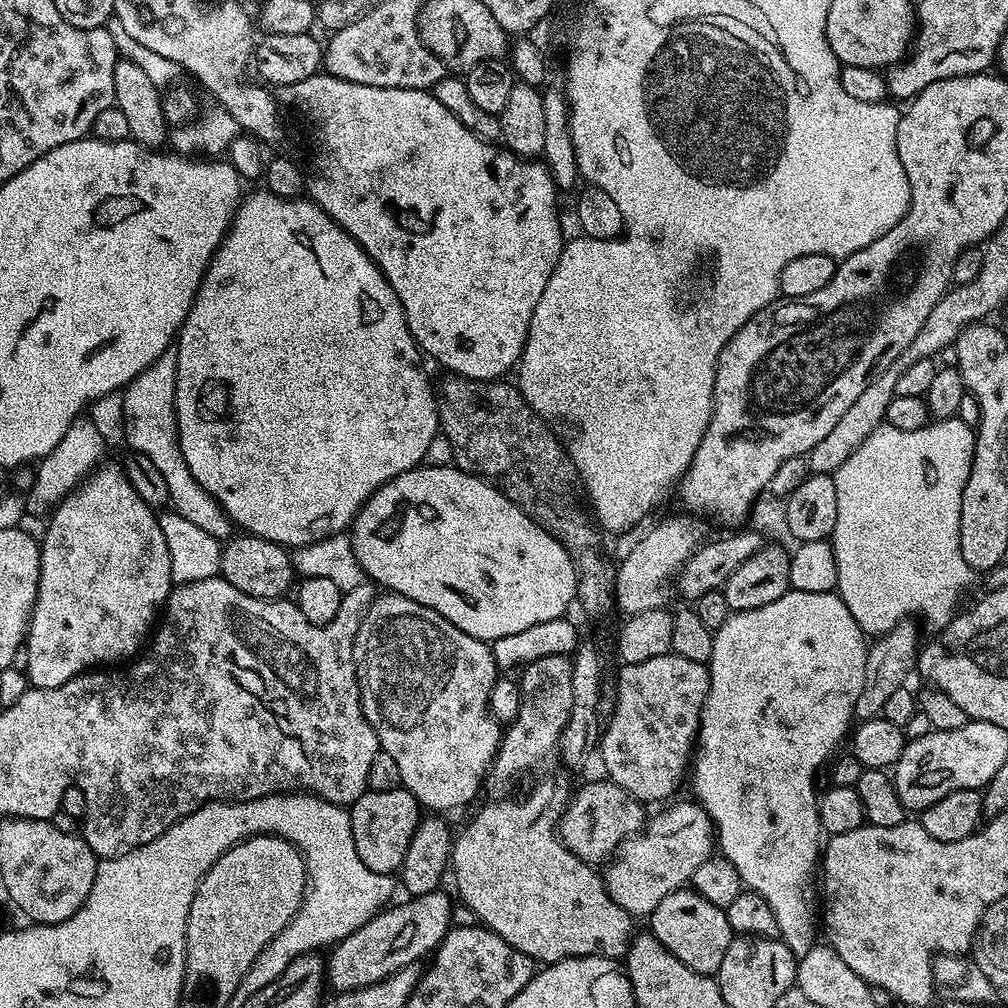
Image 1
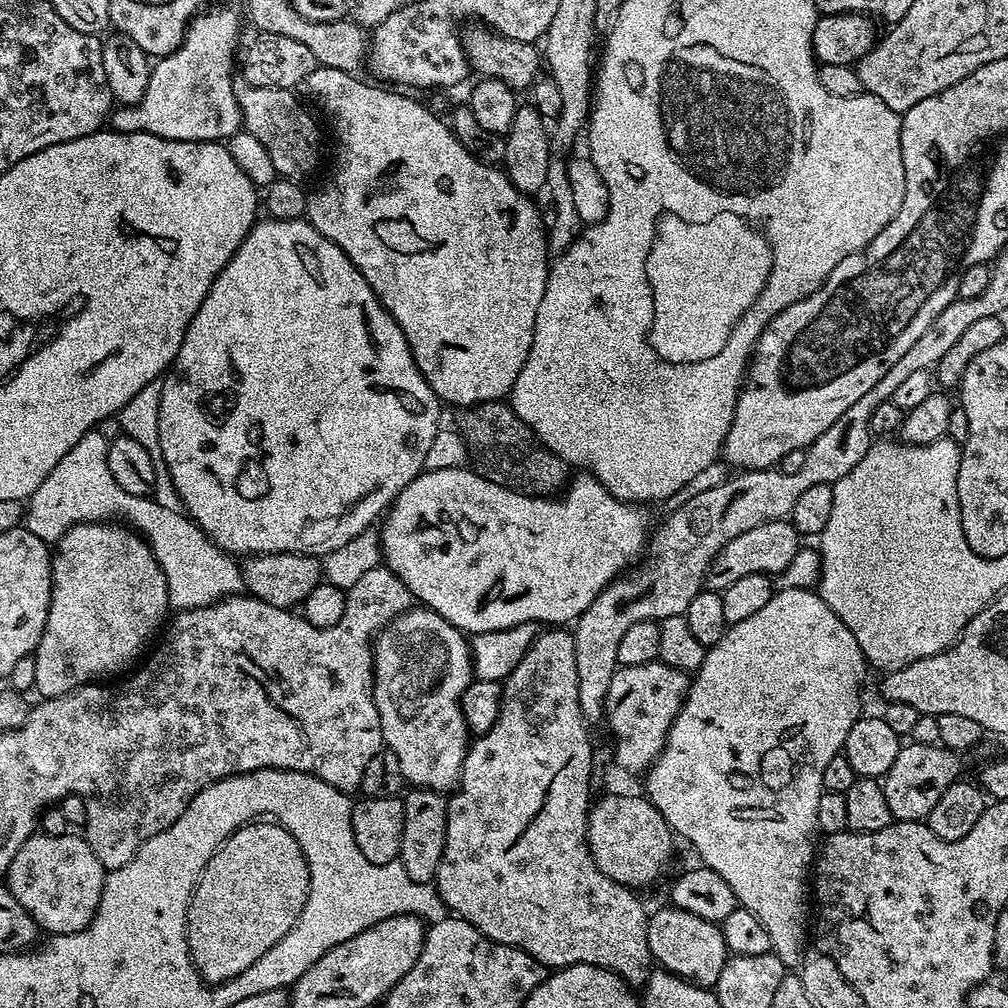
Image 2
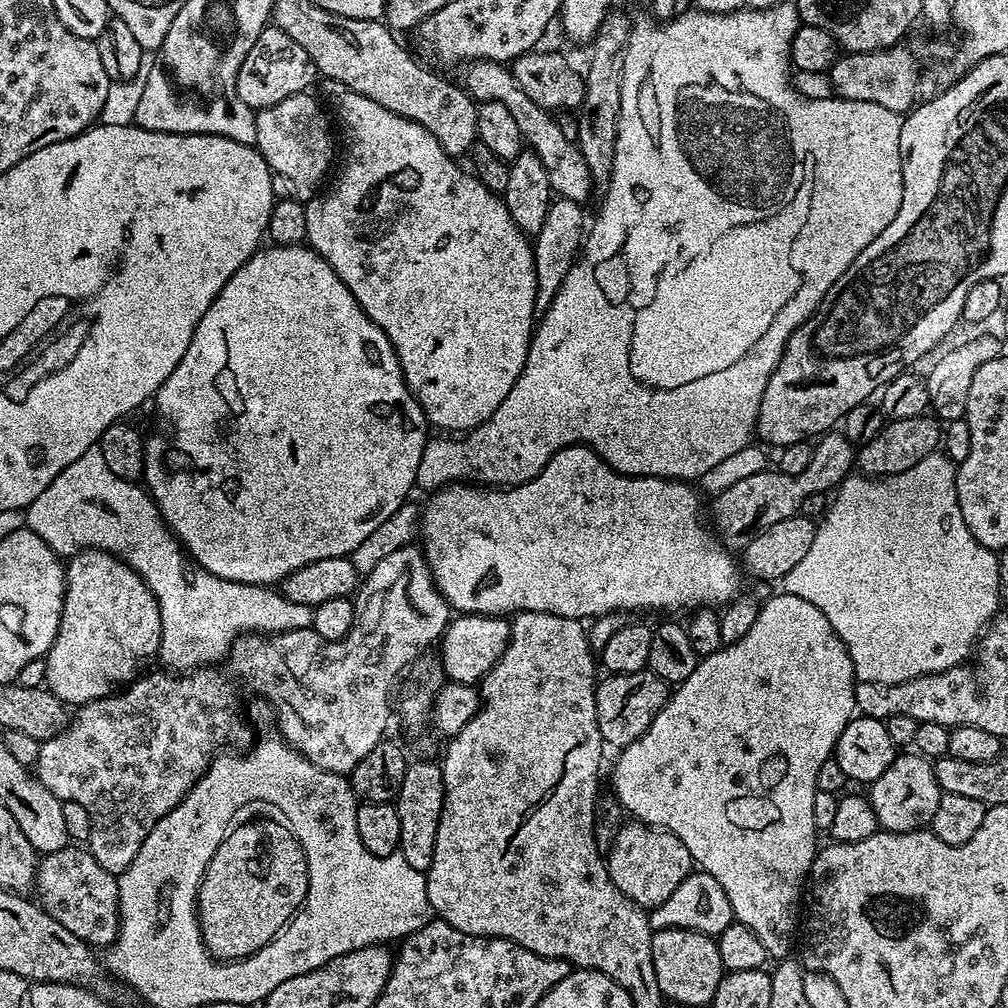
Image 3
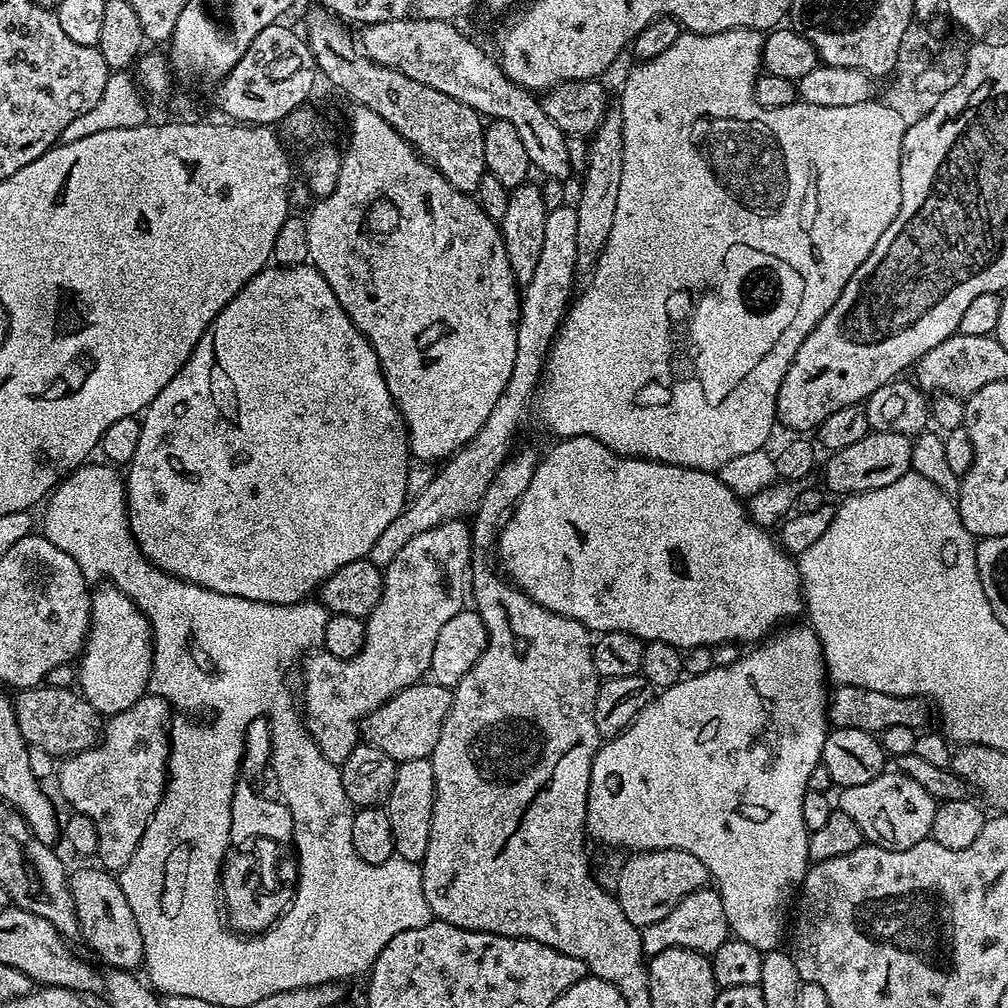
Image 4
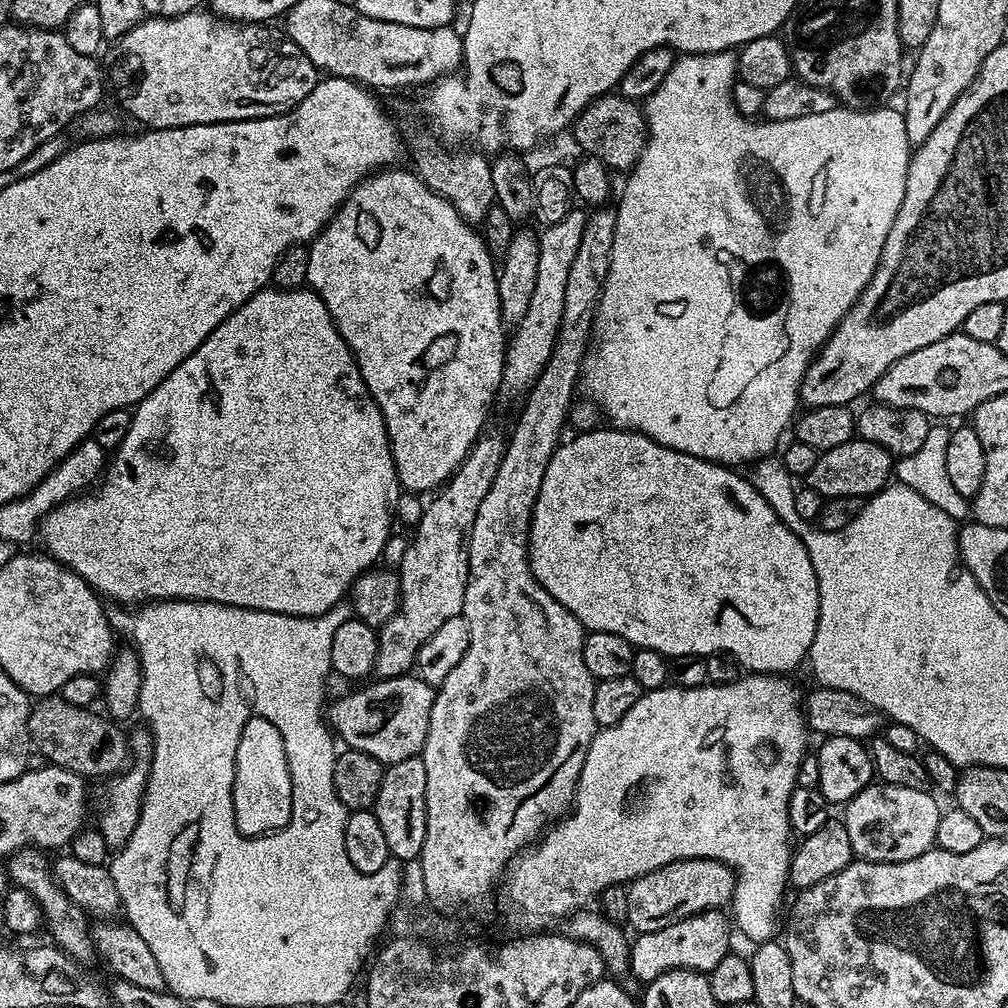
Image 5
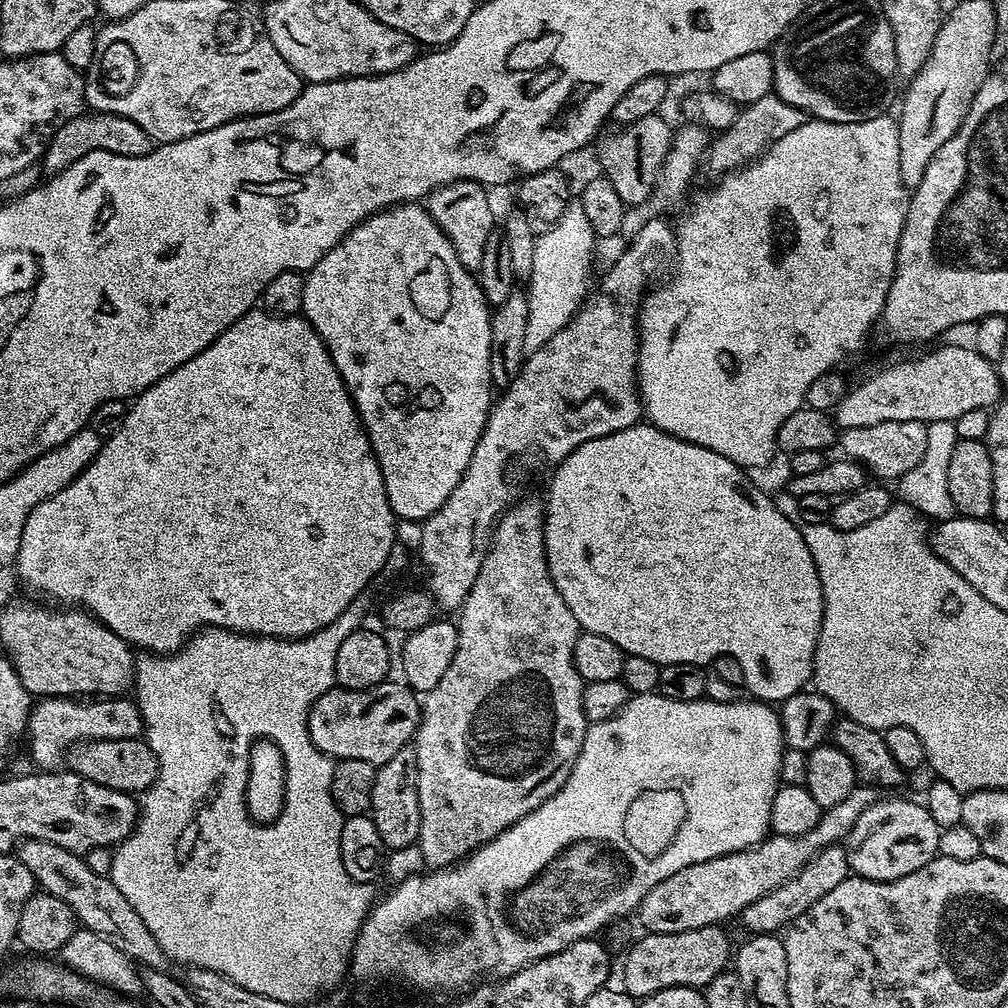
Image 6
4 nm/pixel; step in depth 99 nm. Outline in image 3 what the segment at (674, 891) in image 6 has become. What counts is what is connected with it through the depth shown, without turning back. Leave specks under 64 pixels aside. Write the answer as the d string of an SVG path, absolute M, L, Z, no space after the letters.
M628 823L632 824L624 824L617 830L612 849L609 852L607 849L608 873L614 886L618 886L626 898L633 900L642 909L651 910L662 906L662 902L674 894L682 878L694 871L694 861L690 850L686 850L686 846L674 834L650 824Z

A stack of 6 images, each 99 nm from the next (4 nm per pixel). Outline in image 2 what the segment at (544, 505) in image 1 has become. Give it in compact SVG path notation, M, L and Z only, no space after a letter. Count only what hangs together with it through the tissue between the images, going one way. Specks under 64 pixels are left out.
M491 400L485 404L465 408L459 415L458 431L464 437L464 444L468 448L468 460L471 467L487 480L498 486L506 486L515 492L527 492L529 496L551 497L565 487L570 476L569 465L540 443L539 438L520 421L518 414L514 414L511 403Z

